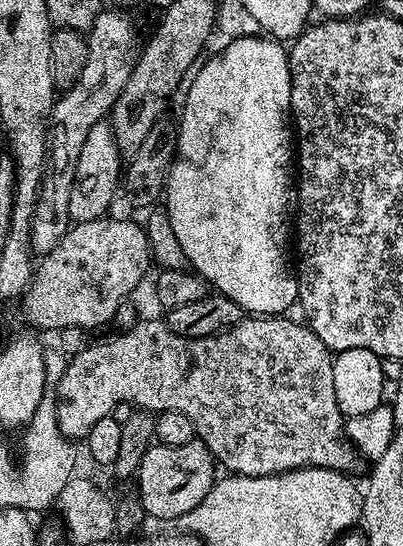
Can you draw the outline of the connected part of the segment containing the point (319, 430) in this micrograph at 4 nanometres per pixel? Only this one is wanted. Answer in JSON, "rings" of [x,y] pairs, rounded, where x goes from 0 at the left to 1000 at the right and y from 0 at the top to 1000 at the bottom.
{"rings":[[[610,577],[598,588],[588,588],[573,603],[553,603],[548,610],[531,610],[524,617],[489,617],[467,621],[437,614],[412,595],[409,586],[362,588],[347,584],[325,603],[295,608],[295,617],[273,617],[266,625],[216,628],[196,645],[181,648],[164,663],[159,687],[139,700],[144,727],[134,734],[139,760],[144,762],[144,780],[161,800],[176,804],[211,804],[218,789],[228,789],[228,780],[246,767],[273,762],[278,745],[288,738],[318,738],[352,753],[380,753],[385,758],[404,756],[424,749],[449,753],[476,767],[489,799],[521,822],[533,846],[551,852],[553,861],[593,874],[672,874],[687,866],[712,866],[727,859],[829,859],[839,866],[861,870],[876,868],[876,859],[893,846],[893,832],[859,799],[859,773],[849,755],[839,749],[839,740],[829,734],[829,696],[824,694],[824,672],[829,654],[824,643],[774,608],[769,597],[747,586],[717,588],[710,577]]]}

